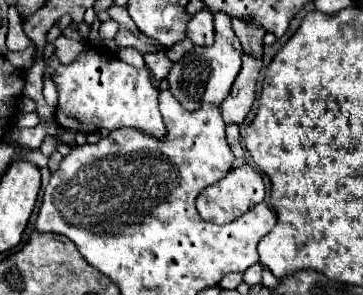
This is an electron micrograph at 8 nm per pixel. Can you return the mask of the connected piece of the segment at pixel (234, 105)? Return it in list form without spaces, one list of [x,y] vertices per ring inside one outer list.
[[[243,54],[243,66],[237,74],[229,96],[221,104],[221,114],[225,124],[237,124],[241,126],[247,118],[247,112],[251,110],[255,102],[255,86],[261,70],[261,58],[253,58]]]

